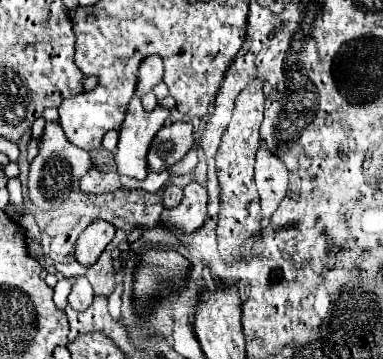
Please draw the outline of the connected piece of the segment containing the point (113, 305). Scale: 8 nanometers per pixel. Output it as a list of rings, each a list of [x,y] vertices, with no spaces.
[[[118,285],[114,293],[108,297],[108,311],[114,319],[120,319],[120,293],[122,293],[122,285]]]

